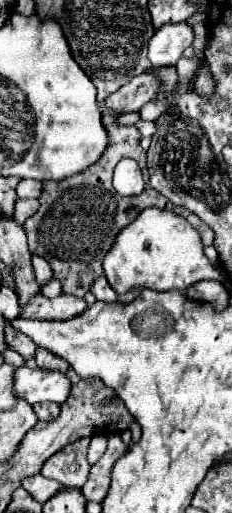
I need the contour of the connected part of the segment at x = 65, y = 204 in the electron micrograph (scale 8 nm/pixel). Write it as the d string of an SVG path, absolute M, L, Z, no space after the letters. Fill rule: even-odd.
M106 110L104 126L110 136L110 146L108 146L106 154L94 166L84 170L82 174L76 174L76 176L60 180L60 182L44 182L42 194L38 198L40 208L36 214L32 214L24 222L30 252L46 258L52 266L54 278L58 278L62 282L62 288L68 294L74 294L80 298L90 290L90 284L98 276L104 274L102 260L104 260L106 252L110 250L110 246L114 244L114 238L118 236L122 226L128 226L138 216L138 212L144 210L146 206L174 210L176 214L184 216L202 234L204 246L210 246L214 242L214 232L194 212L170 204L168 198L164 198L156 190L146 188L140 196L132 196L132 198L126 198L126 196L120 196L118 192L114 192L112 172L114 172L114 166L122 158L132 158L132 160L140 162L142 172L146 176L146 152L140 146L142 136L136 126L118 124L118 118L120 118L120 114L114 114L114 110L112 112Z

